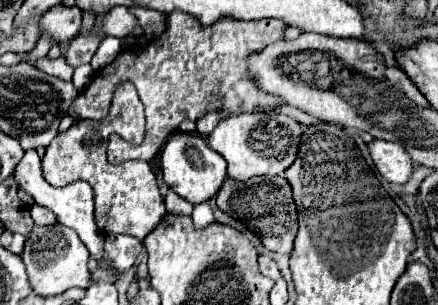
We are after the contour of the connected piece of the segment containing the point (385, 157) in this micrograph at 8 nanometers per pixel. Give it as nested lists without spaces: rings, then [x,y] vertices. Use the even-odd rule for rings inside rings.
[[[373,139],[369,145],[369,155],[377,167],[377,171],[389,181],[389,183],[407,183],[411,173],[413,173],[413,163],[407,151],[399,147],[397,143],[383,141],[383,139]]]

